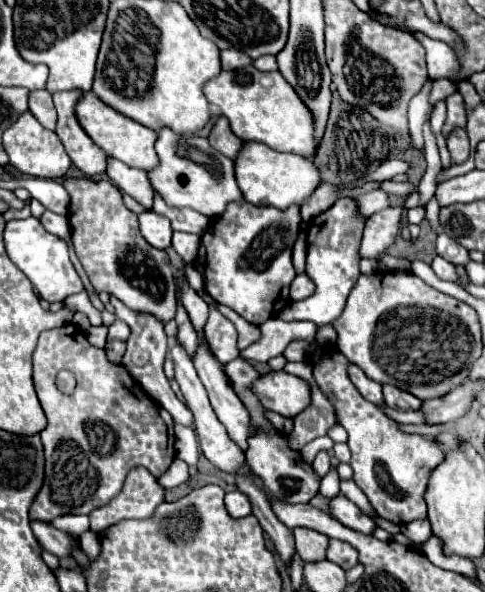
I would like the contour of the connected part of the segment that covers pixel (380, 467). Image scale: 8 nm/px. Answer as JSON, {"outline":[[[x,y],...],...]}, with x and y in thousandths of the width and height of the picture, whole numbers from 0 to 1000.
{"outline":[[[670,591],[662,608],[645,618],[645,635],[662,662],[687,679],[695,693],[695,713],[720,730],[724,791],[728,811],[761,841],[769,861],[810,882],[839,885],[864,875],[880,875],[876,861],[876,824],[880,811],[901,784],[913,780],[918,764],[897,743],[876,743],[864,733],[835,733],[798,706],[769,679],[757,679],[724,649],[715,635],[720,608],[699,591]]]}

